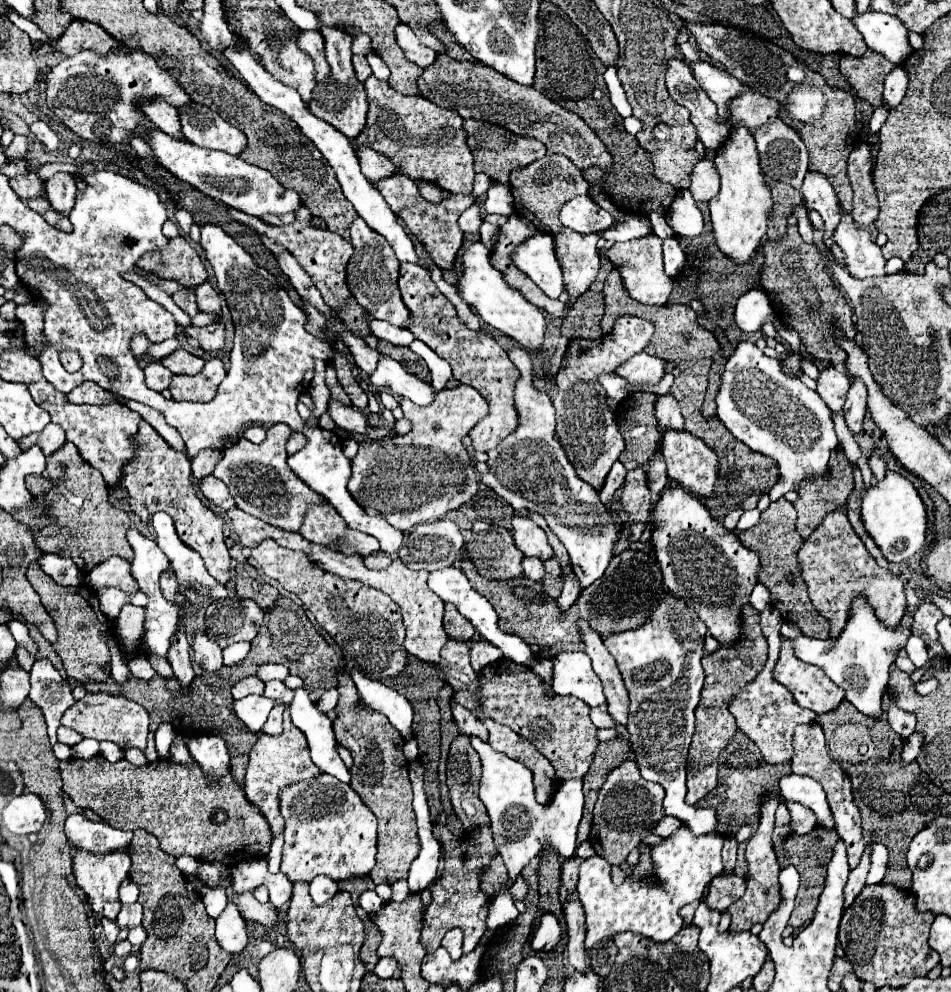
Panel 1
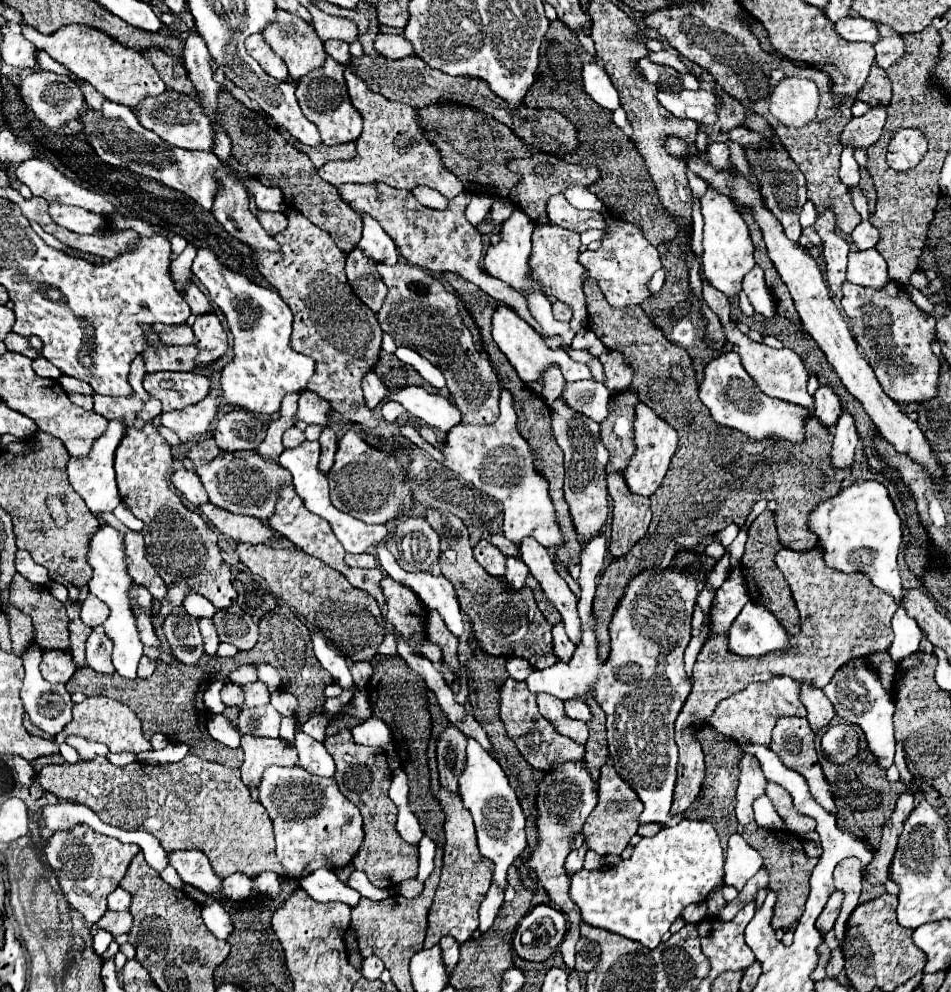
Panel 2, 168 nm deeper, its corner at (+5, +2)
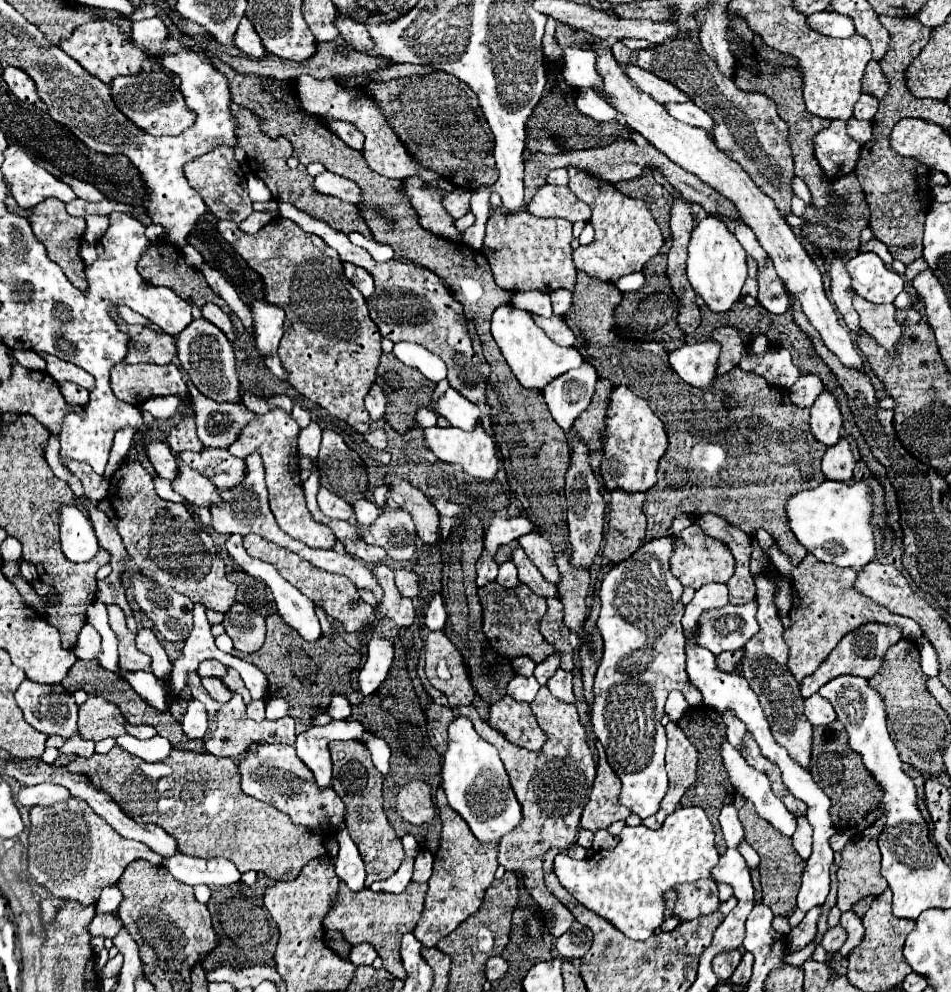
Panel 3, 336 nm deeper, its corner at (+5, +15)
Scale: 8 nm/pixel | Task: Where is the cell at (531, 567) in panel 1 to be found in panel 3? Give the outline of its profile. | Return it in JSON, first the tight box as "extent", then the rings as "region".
{"extent":[497,559,519,587],"region":[[[513,559],[501,563],[497,581],[499,581],[503,587],[515,587],[515,585],[519,583],[519,579],[517,579],[517,569],[515,569],[515,565],[513,565]]]}

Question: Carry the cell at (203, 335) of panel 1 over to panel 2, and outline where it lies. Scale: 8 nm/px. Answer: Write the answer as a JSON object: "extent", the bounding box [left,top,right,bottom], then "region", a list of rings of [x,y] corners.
{"extent":[151,324,193,346],"region":[[[153,324],[151,330],[159,336],[159,340],[167,346],[177,346],[177,344],[193,344],[193,330],[187,324],[181,326],[163,326],[163,324]]]}

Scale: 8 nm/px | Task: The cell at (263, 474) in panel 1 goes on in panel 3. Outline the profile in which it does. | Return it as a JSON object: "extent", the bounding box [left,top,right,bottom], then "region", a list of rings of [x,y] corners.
{"extent":[179,447,247,489],"region":[[[207,447],[199,453],[183,451],[179,453],[179,459],[203,477],[207,477],[209,481],[213,481],[213,485],[219,489],[233,489],[247,475],[245,459],[231,455],[229,449]]]}

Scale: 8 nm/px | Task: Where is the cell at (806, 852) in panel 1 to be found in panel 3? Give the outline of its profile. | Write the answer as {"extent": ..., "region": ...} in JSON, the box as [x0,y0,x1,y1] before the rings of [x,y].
{"extent":[739,801,805,917],"region":[[[745,801],[745,805],[739,809],[739,821],[745,829],[747,843],[761,855],[761,885],[763,885],[763,903],[771,907],[775,915],[787,917],[797,907],[797,893],[801,887],[801,873],[805,869],[805,859],[795,851],[789,837],[781,835],[769,821],[761,819],[755,813],[755,807],[751,801]]]}

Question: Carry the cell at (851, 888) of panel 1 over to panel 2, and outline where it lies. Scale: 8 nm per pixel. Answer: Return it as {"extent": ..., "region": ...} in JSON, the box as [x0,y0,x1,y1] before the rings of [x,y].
{"extent":[815,892,843,934],"region":[[[833,892],[829,902],[827,902],[827,906],[825,906],[825,910],[821,912],[821,916],[817,918],[817,924],[815,924],[821,934],[827,934],[833,928],[837,916],[839,916],[839,910],[841,910],[841,902],[843,902],[843,894]]]}

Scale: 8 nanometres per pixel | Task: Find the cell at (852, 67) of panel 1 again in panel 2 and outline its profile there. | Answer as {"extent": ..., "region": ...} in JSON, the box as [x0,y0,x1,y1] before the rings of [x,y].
{"extent":[857,64,891,106],"region":[[[873,64],[869,80],[865,82],[865,86],[863,86],[863,90],[859,92],[857,98],[871,104],[871,106],[877,106],[877,104],[889,106],[889,102],[891,102],[891,82],[889,82],[883,68]]]}

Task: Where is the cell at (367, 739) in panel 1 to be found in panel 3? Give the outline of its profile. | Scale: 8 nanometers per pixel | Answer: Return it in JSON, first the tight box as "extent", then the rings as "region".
{"extent":[329,741,405,885],"region":[[[331,741],[329,751],[333,759],[333,789],[343,797],[347,805],[345,825],[365,861],[367,885],[379,879],[387,879],[401,867],[405,851],[401,839],[397,837],[393,825],[387,821],[383,811],[383,775],[375,769],[371,761],[371,751],[361,741]]]}

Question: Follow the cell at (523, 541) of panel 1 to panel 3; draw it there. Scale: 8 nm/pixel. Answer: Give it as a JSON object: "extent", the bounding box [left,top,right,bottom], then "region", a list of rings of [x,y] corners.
{"extent":[519,531,561,585],"region":[[[537,531],[519,537],[519,545],[523,547],[523,551],[531,559],[531,563],[543,573],[543,577],[549,583],[559,585],[561,577],[559,577],[559,571],[557,571],[557,565],[555,565],[555,553],[553,553],[551,545]]]}

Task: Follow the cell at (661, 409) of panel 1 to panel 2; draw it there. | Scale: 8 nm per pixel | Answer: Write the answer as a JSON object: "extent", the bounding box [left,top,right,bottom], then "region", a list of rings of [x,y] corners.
{"extent":[623,404,677,496],"region":[[[645,404],[635,406],[633,432],[635,432],[635,454],[631,456],[631,462],[627,464],[627,468],[623,470],[623,478],[633,494],[651,496],[659,488],[661,480],[665,478],[671,456],[677,450],[677,432],[665,420],[655,416],[651,408],[647,408]]]}

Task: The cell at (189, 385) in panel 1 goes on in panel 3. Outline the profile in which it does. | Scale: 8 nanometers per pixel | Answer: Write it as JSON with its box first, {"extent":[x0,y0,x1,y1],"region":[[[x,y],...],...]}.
{"extent":[111,361,189,405],"region":[[[121,361],[119,365],[115,365],[111,369],[111,387],[119,399],[133,403],[133,405],[141,405],[145,399],[155,397],[155,395],[161,395],[161,397],[179,395],[179,397],[183,397],[189,391],[187,383],[183,381],[183,373],[175,363],[169,363],[169,365],[157,365],[157,363],[131,365],[131,363]]]}

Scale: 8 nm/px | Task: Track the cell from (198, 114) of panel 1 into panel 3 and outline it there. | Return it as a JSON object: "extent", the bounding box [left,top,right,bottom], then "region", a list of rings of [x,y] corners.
{"extent":[111,71,195,135],"region":[[[141,71],[137,75],[115,77],[111,83],[111,95],[115,97],[115,105],[143,131],[151,135],[179,135],[195,123],[195,113],[187,107],[181,89],[171,81],[171,77],[157,71]]]}

